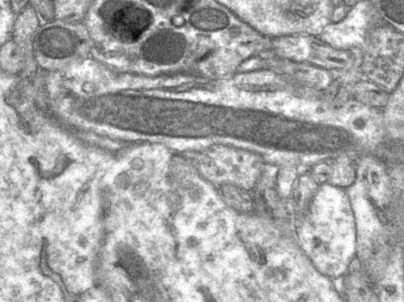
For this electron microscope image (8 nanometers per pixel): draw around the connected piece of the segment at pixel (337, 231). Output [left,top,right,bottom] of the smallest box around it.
[296,182,356,282]

